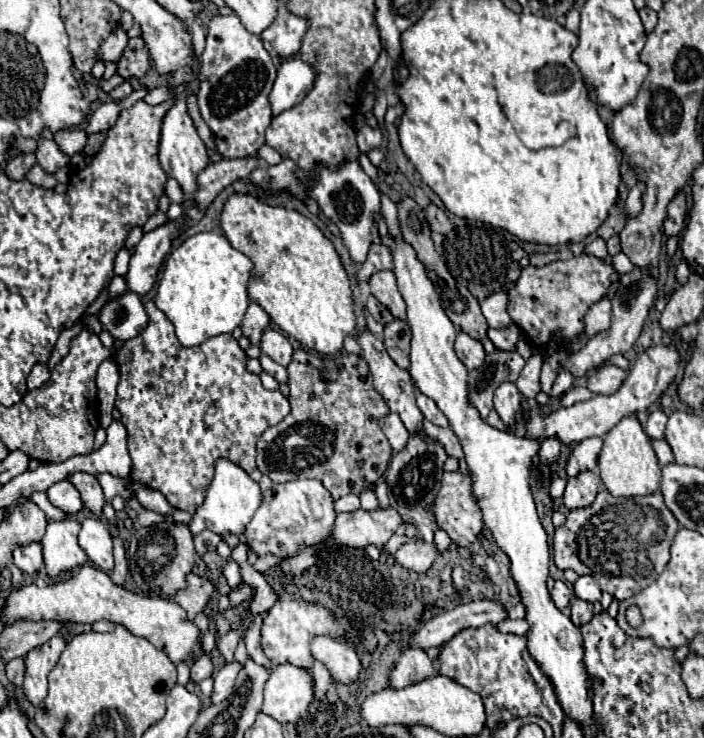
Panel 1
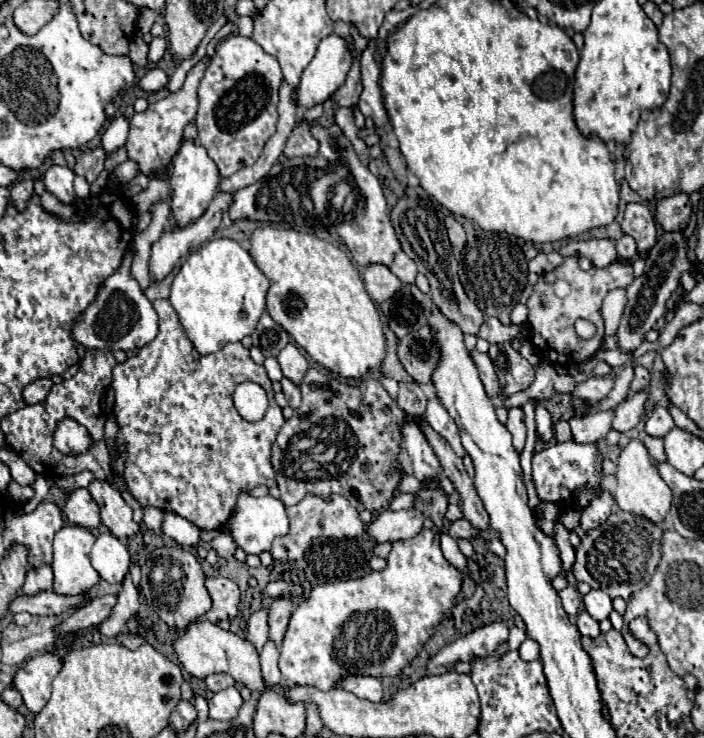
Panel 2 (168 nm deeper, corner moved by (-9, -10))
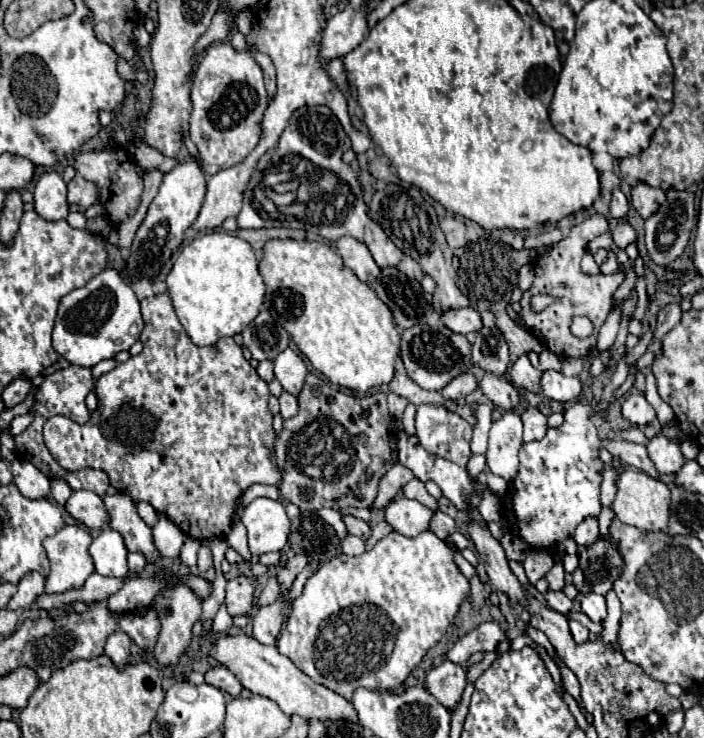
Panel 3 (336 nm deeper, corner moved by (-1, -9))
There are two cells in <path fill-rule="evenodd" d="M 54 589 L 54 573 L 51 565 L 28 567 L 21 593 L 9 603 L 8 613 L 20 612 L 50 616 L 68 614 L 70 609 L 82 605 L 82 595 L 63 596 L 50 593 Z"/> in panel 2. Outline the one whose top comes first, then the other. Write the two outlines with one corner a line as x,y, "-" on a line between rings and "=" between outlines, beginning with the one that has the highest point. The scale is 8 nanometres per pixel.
51,565
28,567
23,587
21,587
22,594
31,596
50,589
54,589
54,573
=
44,591
29,596
21,592
9,603
8,613
15,615
20,612
27,612
39,616
67,615
70,609
82,604
82,595
63,596

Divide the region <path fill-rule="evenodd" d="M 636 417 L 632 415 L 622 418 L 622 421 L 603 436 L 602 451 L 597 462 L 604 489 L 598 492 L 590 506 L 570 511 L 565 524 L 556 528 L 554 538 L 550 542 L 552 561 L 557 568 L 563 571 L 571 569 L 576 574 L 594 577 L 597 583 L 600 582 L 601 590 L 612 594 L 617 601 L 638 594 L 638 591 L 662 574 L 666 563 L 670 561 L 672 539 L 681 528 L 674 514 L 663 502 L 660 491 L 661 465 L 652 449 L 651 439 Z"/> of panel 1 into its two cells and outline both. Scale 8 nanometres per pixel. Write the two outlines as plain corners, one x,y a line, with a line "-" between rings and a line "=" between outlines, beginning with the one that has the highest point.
636,417
622,418
603,436
602,451
597,460
599,476
606,491
615,497
637,498
660,491
661,465
652,449
651,439
=
604,488
598,492
594,503
586,508
569,512
565,524
556,528
554,538
550,542
552,561
557,568
566,571
571,569
579,575
594,577
603,592
612,594
614,598
624,600
631,598
643,587
655,581
666,569
670,561
670,546
674,535
678,532
679,522
663,502
661,491
649,496
615,497

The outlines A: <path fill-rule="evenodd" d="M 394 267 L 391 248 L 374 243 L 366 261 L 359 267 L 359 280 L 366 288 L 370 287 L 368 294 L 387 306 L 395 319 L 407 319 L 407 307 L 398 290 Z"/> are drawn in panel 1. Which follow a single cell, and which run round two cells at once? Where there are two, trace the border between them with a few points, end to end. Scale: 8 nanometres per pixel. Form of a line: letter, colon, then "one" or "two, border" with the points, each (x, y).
A: two, border (392, 271), (390, 269), (379, 269), (368, 278), (365, 285)

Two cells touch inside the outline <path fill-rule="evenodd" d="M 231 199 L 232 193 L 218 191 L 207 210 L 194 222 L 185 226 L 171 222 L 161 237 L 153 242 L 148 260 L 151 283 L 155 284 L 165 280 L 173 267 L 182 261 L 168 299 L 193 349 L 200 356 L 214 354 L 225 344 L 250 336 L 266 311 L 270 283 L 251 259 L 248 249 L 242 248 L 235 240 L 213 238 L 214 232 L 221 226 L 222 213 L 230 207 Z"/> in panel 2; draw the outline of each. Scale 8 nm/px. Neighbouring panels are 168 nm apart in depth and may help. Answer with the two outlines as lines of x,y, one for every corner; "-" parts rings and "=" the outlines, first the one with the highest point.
218,191
218,194
216,194
212,202
209,203
207,210
205,210
197,220
185,226
178,226
174,224
174,222
171,222
170,225
163,230
161,237
159,237
156,242
153,242
151,246
148,260
148,271
151,277
151,283
158,284
158,282
165,280
165,277
173,271
173,267
175,267
179,261
182,261
186,255
189,255
192,249
198,248
201,244
204,244
205,241
209,241
214,237
214,232
221,226
222,213
228,211
231,199
233,199
232,193
=
212,238
183,258
168,299
193,349
207,356
252,334
266,311
269,288
267,276
257,268
248,249
235,240

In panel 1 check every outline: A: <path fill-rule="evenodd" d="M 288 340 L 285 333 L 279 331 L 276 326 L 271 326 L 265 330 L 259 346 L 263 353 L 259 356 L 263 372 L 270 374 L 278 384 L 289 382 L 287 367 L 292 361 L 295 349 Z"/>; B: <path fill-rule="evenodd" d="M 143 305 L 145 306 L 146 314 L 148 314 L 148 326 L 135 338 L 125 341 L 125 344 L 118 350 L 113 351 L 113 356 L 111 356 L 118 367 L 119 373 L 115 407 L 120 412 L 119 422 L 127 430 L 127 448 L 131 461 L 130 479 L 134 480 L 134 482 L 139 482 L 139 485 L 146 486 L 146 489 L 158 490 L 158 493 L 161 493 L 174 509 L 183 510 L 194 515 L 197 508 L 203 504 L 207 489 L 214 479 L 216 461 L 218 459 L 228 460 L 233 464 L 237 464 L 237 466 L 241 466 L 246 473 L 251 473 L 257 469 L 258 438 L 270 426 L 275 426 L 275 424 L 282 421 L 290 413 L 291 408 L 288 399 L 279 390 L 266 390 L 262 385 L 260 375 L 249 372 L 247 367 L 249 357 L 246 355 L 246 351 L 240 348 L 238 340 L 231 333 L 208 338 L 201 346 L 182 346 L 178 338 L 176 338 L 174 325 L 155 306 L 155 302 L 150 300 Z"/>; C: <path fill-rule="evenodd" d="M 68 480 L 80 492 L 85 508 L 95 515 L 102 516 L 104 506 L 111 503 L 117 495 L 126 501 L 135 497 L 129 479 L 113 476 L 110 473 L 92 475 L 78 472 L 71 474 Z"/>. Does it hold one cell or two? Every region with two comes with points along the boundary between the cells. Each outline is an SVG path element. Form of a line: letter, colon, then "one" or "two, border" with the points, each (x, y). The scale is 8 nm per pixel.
A: two, border (263, 353), (275, 361), (286, 367)
B: one
C: two, border (96, 475), (95, 478), (107, 502)

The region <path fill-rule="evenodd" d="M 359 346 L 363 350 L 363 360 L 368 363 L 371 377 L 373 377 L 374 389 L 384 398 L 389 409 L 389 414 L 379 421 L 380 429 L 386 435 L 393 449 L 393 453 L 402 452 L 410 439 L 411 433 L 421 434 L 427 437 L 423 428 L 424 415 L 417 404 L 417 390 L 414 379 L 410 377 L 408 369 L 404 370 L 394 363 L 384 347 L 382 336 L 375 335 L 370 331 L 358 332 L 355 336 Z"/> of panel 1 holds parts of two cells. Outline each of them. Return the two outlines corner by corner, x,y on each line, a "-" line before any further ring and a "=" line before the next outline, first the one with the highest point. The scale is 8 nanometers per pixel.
370,331
358,332
355,336
359,346
363,350
363,360
368,363
371,377
373,377
374,389
384,398
384,402
388,406
389,413
396,413
402,419
402,423
408,429
408,432
414,434
421,434
427,437
423,428
424,415
417,404
417,390
414,379
410,377
408,369
404,370
394,363
390,358
386,348
384,347
382,336
375,335
=
389,413
379,421
380,429
386,435
393,453
402,452
410,439
411,433
396,413

